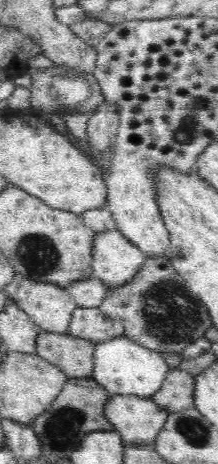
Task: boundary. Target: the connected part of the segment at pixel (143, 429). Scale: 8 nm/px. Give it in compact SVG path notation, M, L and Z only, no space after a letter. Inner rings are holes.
M112 395L104 408L104 417L114 426L127 445L151 445L163 430L170 412L150 397Z

